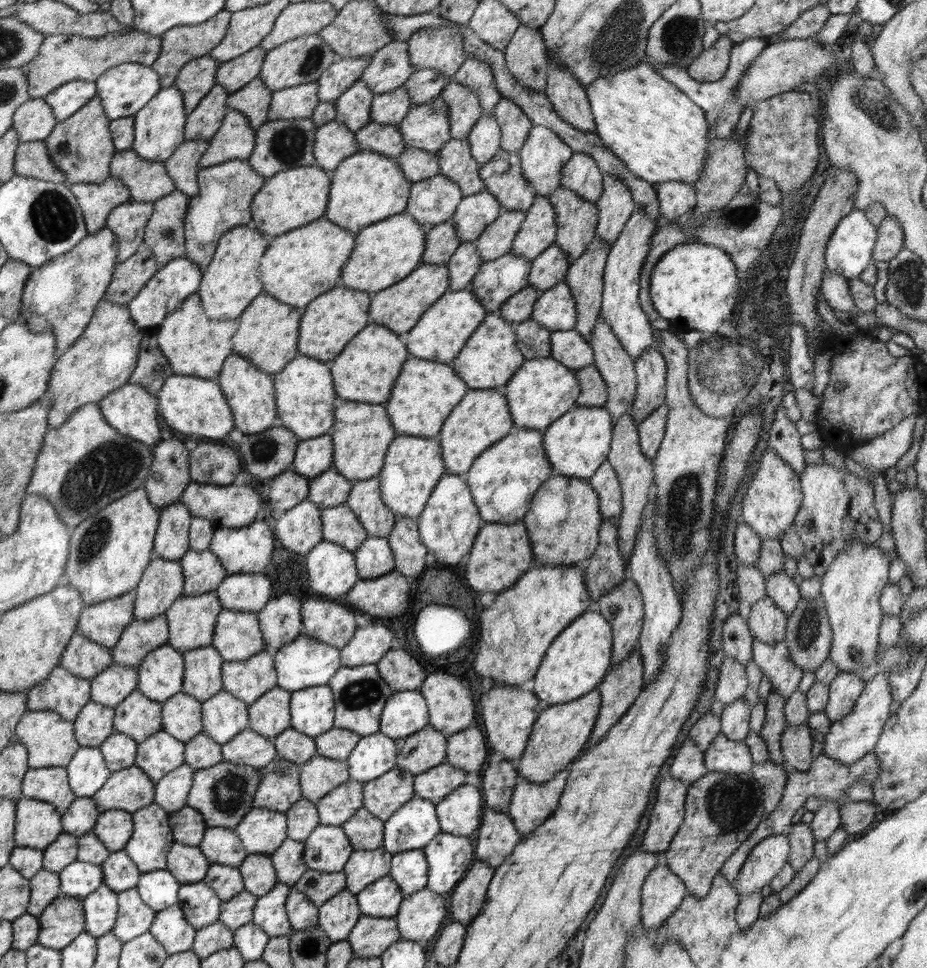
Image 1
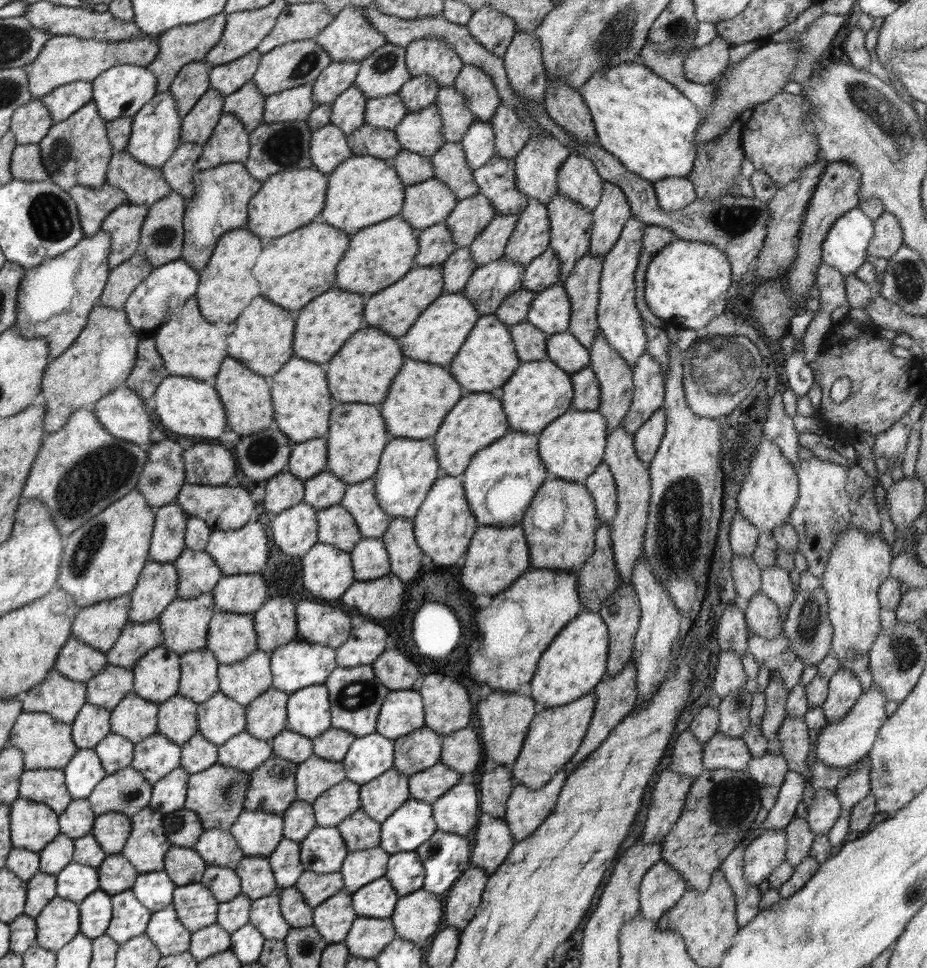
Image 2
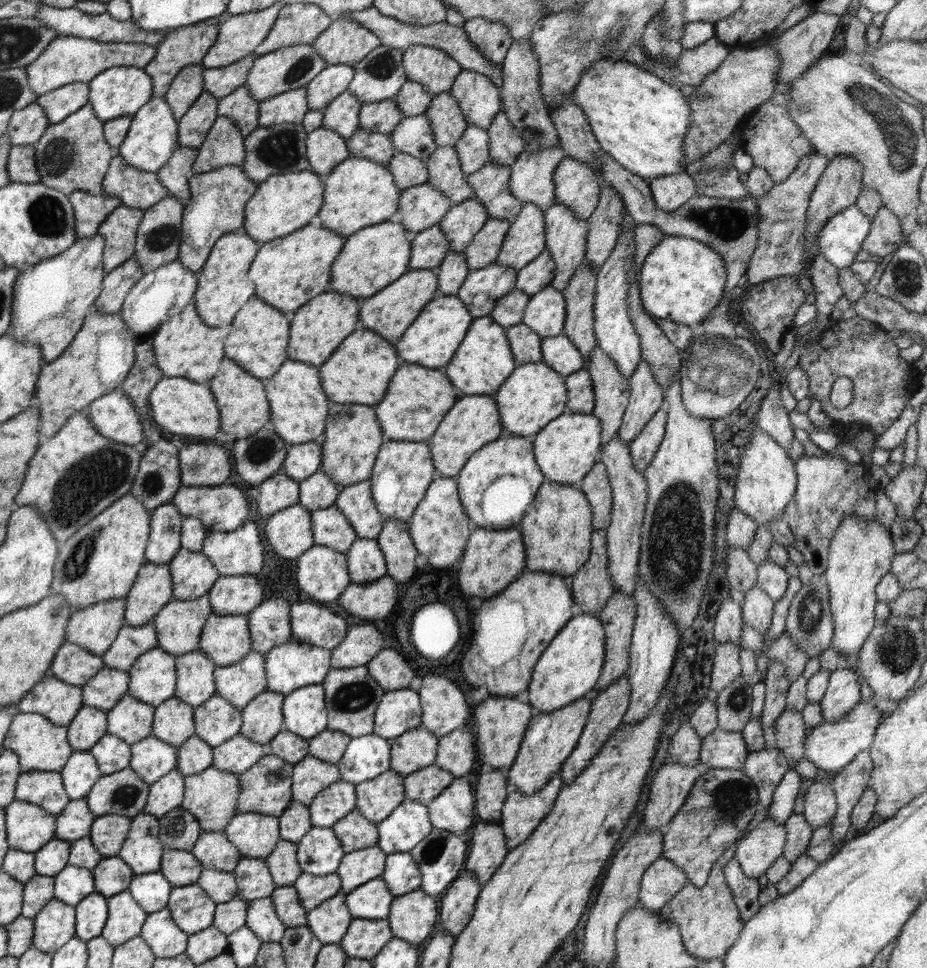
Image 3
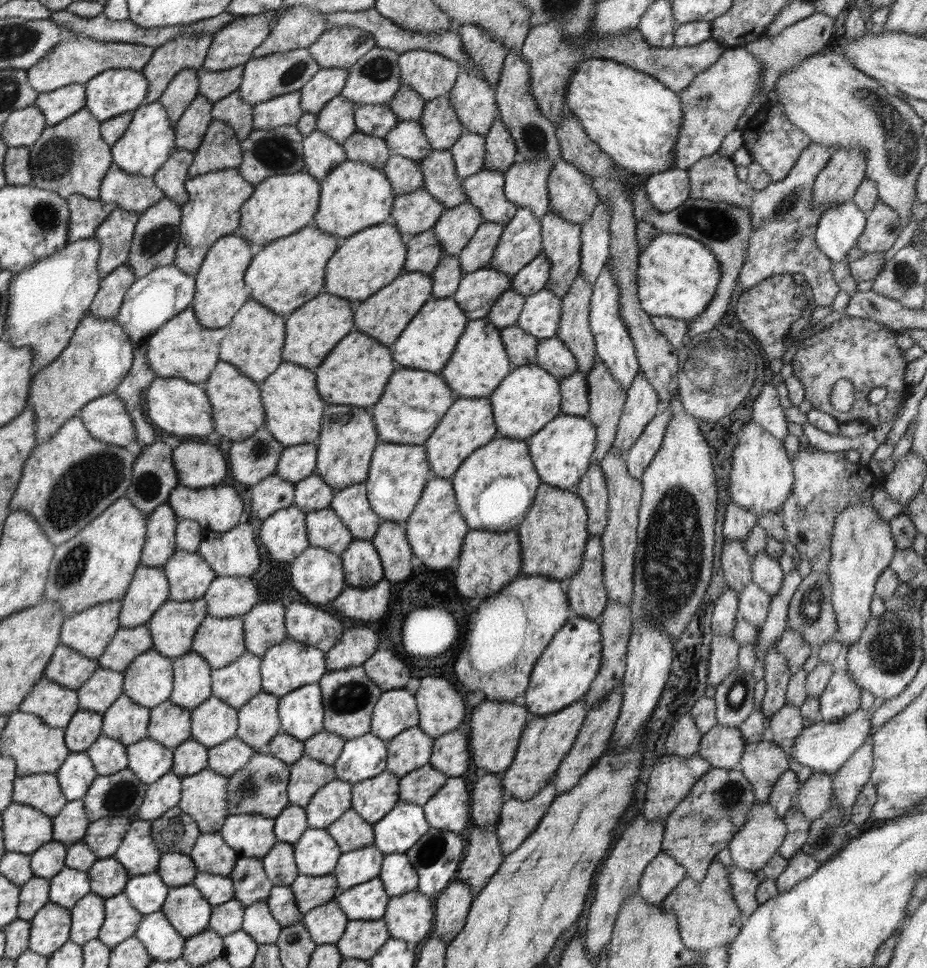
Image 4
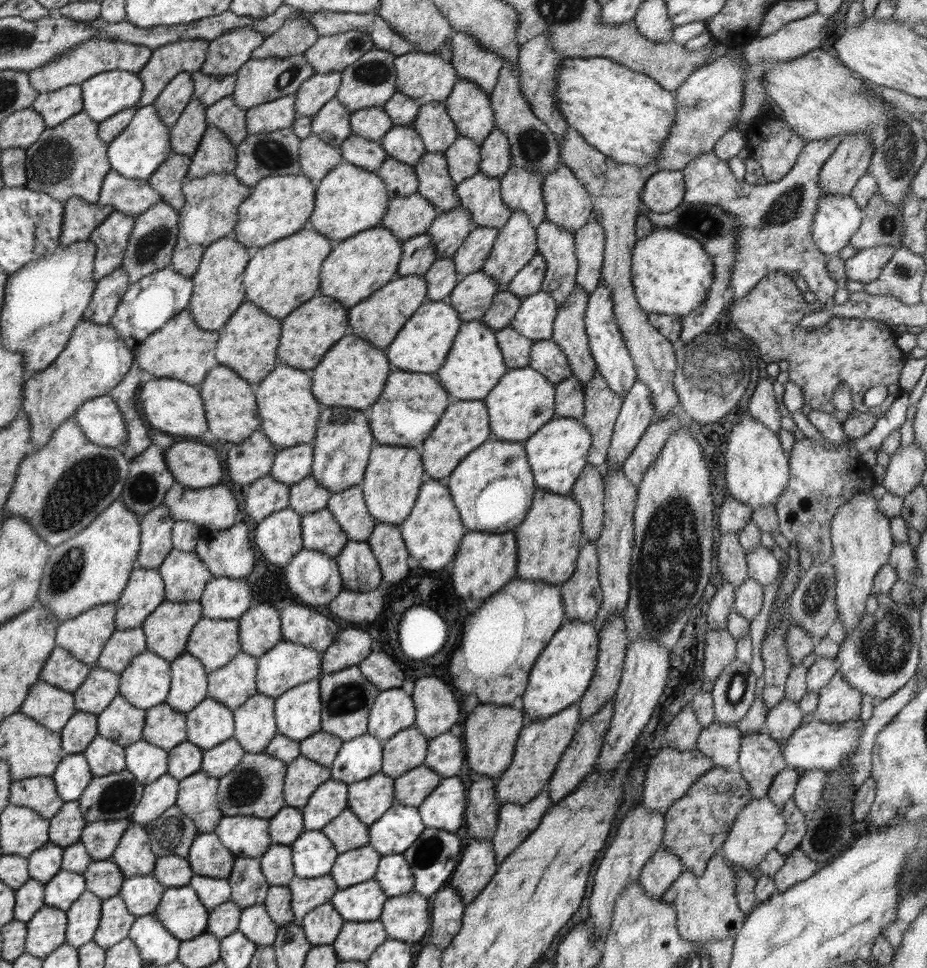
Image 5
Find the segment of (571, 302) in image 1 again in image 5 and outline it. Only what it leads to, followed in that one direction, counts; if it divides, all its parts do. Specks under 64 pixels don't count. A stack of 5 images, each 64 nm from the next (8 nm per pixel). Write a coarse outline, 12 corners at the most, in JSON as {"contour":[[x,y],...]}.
{"contour":[[542,291],[522,300],[509,326],[552,339],[558,309]]}

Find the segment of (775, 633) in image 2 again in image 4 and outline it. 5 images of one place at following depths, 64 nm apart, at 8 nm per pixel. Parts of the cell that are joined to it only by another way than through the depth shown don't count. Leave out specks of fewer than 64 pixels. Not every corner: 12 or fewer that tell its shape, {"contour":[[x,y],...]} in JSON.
{"contour":[[753,582],[740,592],[738,616],[764,628],[771,597]]}

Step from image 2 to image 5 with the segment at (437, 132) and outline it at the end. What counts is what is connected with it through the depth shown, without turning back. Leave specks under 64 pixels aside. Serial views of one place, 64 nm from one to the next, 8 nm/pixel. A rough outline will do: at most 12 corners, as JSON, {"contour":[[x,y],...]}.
{"contour":[[394,125],[380,140],[388,153],[416,165],[426,153],[411,125]]}

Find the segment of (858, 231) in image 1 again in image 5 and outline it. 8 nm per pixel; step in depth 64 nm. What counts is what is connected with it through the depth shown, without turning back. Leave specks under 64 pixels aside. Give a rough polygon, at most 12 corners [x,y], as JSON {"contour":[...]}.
{"contour":[[821,196],[812,238],[838,256],[862,222],[851,196]]}

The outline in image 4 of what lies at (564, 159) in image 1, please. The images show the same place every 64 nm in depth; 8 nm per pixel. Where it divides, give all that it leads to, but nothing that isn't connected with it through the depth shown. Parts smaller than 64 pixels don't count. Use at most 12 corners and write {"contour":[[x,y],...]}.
{"contour":[[556,160],[514,162],[504,195],[541,220],[550,209],[548,177]]}

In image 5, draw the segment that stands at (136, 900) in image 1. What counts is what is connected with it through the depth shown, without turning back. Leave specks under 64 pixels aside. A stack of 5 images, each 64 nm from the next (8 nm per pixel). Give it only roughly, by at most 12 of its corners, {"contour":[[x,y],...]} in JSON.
{"contour":[[118,894],[101,904],[93,941],[110,948],[124,940],[138,916]]}

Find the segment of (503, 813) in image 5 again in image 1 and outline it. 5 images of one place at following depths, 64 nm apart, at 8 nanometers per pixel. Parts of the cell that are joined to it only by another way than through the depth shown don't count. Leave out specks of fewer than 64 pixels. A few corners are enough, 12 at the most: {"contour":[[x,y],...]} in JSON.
{"contour":[[566,768],[540,784],[519,776],[507,813],[520,837],[557,810]]}

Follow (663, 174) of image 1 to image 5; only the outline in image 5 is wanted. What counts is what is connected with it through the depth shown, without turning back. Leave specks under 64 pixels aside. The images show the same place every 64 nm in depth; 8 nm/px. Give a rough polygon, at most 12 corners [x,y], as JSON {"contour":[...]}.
{"contour":[[568,57],[558,111],[596,150],[645,167],[673,92],[611,58]]}

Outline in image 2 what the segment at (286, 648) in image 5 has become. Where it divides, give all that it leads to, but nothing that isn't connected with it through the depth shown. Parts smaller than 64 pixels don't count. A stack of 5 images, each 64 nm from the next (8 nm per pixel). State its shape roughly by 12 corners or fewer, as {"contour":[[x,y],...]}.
{"contour":[[299,637],[270,654],[272,689],[325,684],[334,648]]}

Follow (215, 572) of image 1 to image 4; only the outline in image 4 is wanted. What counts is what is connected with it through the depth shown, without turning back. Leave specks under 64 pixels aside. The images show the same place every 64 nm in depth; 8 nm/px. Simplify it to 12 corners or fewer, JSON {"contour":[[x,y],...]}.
{"contour":[[178,547],[162,568],[176,602],[202,598],[217,578]]}

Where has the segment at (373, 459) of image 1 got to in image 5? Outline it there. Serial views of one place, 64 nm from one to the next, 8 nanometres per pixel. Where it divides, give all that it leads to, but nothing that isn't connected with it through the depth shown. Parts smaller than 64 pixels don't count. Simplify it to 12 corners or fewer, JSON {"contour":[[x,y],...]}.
{"contour":[[322,406],[311,476],[331,493],[363,481],[368,412]]}

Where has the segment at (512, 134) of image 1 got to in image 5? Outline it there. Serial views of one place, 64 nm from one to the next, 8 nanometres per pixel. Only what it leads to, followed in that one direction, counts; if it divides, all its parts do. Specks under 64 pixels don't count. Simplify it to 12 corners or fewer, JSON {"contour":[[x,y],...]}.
{"contour":[[493,128],[481,143],[479,172],[501,178],[511,167],[510,143]]}

